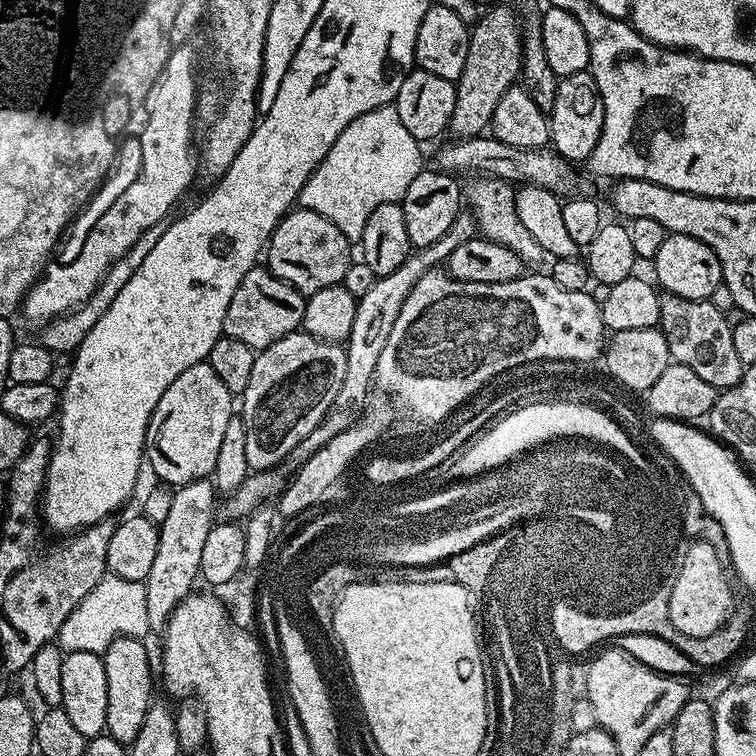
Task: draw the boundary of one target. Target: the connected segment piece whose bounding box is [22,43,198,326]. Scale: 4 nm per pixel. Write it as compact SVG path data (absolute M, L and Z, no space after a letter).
M191 43L173 47L168 61L158 74L154 86L148 92L146 107L148 117L144 120L144 133L140 136L140 173L121 190L116 201L97 218L88 232L88 237L80 244L80 253L69 264L49 263L39 280L33 284L22 301L22 313L32 324L47 326L58 316L74 312L96 293L96 287L106 278L106 274L124 255L150 230L150 226L161 223L164 215L184 196L184 191L192 184L196 172L198 176L198 148L194 143L194 121L196 118L196 94L198 75L196 76L196 52Z

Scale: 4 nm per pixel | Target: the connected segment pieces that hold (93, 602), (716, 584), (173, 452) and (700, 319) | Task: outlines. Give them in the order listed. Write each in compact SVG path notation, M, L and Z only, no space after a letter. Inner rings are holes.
M106 574L78 602L78 606L62 622L62 630L58 643L65 653L70 652L98 652L103 654L112 642L120 636L144 638L149 635L146 622L146 590L143 583L138 581L124 581L122 578Z
M696 540L683 559L678 580L671 591L670 622L674 622L682 634L690 634L690 638L706 638L714 634L714 630L724 627L732 615L734 601L731 586L730 579L723 574L712 543Z
M206 362L190 366L190 370L182 370L182 374L178 374L178 378L174 378L174 382L166 386L166 394L158 398L158 406L148 423L148 434L144 437L146 464L147 467L152 467L157 481L169 486L179 486L195 480L207 480L215 473L218 449L222 447L226 426L234 415L232 400L234 394L226 390L226 386L222 386L218 374L214 374L214 370Z
M661 295L659 329L666 338L672 360L690 366L698 378L710 382L718 390L732 388L742 378L745 365L734 351L734 334L730 320L711 299L687 300L681 296Z

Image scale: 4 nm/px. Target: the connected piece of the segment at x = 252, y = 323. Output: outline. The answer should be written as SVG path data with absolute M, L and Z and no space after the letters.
M257 266L249 270L246 278L238 282L234 298L226 310L223 335L238 338L254 350L259 350L286 338L286 334L297 331L304 322L305 296L282 278L278 278L267 267Z

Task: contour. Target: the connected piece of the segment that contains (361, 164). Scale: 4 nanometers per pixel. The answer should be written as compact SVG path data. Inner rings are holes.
M392 104L364 112L354 118L354 122L350 122L350 126L342 130L342 134L338 134L324 161L312 171L311 178L300 191L299 207L314 210L322 214L322 218L330 218L330 222L334 222L334 226L338 226L338 230L346 234L349 242L358 242L362 238L366 218L370 218L370 214L374 214L378 206L403 201L406 190L410 190L410 182L414 182L414 178L418 178L425 167L424 160L420 157L420 148L421 141L416 140L414 134L406 130L406 126L402 126L402 118L398 118L398 110Z

